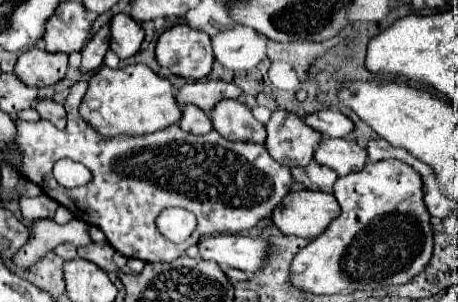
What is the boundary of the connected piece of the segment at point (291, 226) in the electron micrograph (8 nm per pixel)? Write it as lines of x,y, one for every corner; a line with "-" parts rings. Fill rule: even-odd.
300,190
288,194
274,210
272,222
286,236
318,238
328,224
340,214
340,206
332,194

